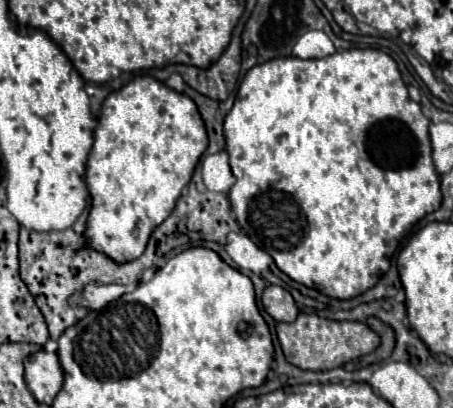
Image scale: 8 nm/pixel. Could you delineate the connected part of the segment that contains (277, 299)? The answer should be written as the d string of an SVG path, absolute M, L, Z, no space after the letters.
M270 285L264 289L262 305L264 305L266 313L274 317L274 321L292 323L298 315L298 307L296 307L292 295L278 285Z

